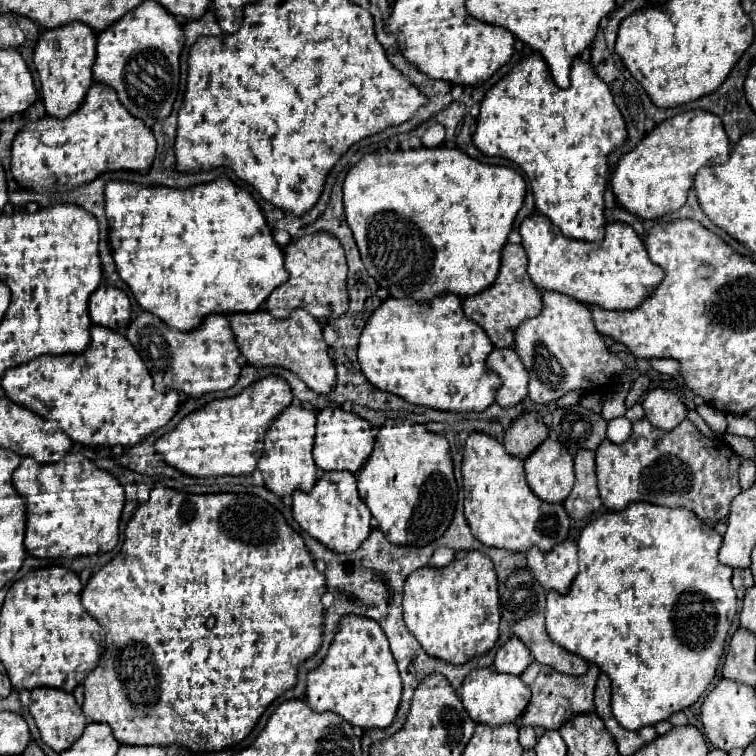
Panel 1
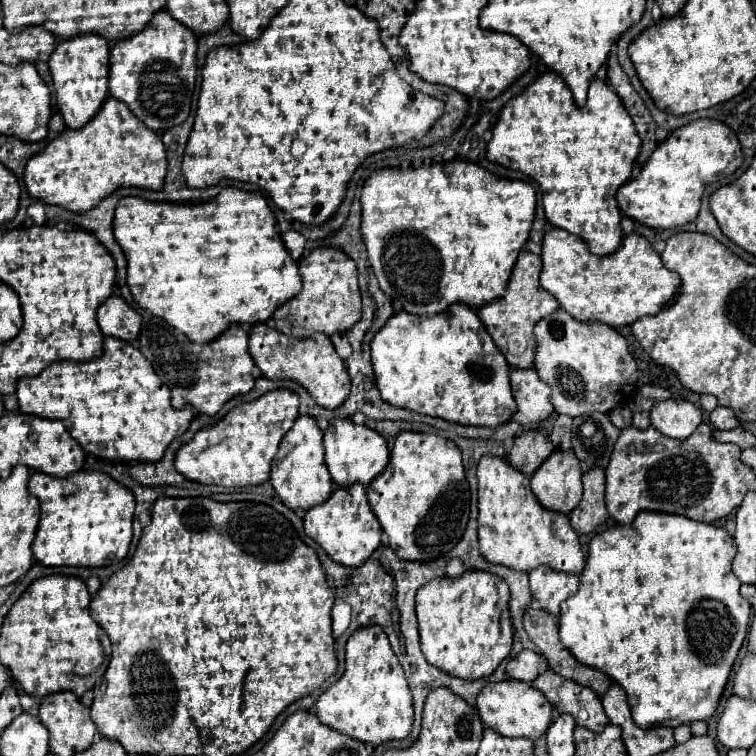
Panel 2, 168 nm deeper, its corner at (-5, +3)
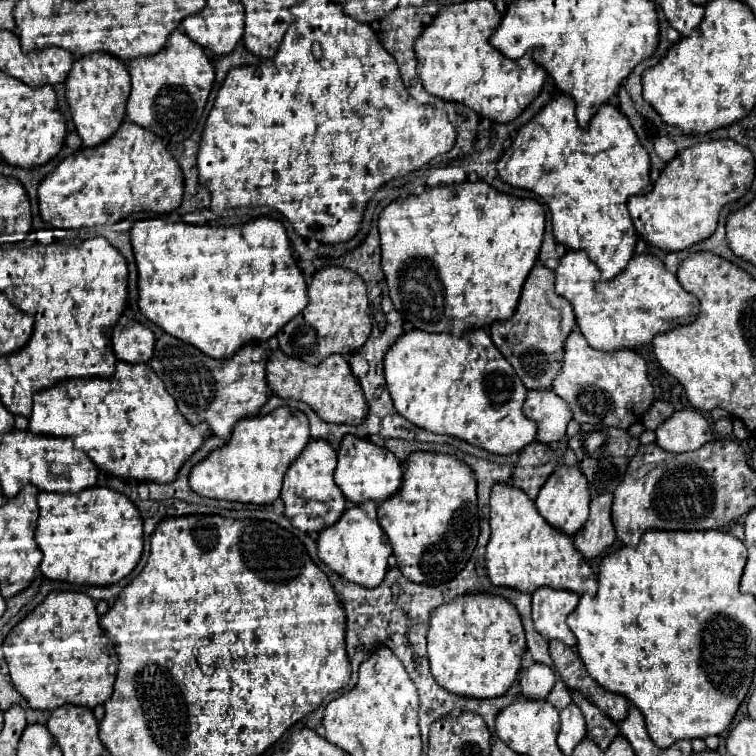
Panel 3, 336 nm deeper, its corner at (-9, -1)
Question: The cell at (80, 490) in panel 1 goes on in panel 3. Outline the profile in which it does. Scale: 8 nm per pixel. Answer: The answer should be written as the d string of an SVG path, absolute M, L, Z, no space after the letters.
M90 487L82 489L80 493L66 495L66 493L38 493L38 505L40 505L40 519L36 527L36 543L40 551L44 553L44 559L40 563L40 571L48 579L68 581L76 585L112 585L118 583L122 577L126 577L140 561L142 555L142 517L134 503L108 487Z

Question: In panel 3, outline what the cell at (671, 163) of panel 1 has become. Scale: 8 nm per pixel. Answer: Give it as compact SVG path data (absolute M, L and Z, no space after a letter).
M710 139L680 151L666 163L650 193L632 195L628 211L638 235L664 251L680 251L710 237L722 205L740 199L754 179L754 155L732 139Z

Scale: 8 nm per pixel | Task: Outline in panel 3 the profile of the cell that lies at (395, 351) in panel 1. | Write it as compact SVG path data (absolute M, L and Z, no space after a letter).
M412 329L398 337L384 355L384 377L396 411L414 425L432 433L462 437L470 445L482 447L490 453L510 455L524 449L536 439L536 425L522 413L522 401L526 399L526 387L510 367L510 363L498 353L490 341L486 329L470 329L462 337L450 333L424 333Z

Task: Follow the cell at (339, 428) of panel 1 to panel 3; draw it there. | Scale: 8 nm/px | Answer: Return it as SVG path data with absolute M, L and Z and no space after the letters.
M346 435L338 449L338 465L334 471L334 479L350 503L362 503L368 499L384 501L398 491L402 481L402 465L392 451L378 447L368 439Z

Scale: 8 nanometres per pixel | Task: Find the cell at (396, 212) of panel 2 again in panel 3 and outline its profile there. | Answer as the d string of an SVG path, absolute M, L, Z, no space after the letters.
M484 181L432 187L422 195L392 201L378 217L378 233L382 271L394 307L414 329L452 335L462 335L468 329L490 325L490 321L512 317L522 281L526 281L540 253L544 219L546 215L538 201L500 193Z

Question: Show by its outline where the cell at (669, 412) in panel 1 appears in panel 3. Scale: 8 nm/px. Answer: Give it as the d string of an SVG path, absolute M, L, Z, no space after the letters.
M696 409L674 411L664 423L656 429L656 443L672 453L694 451L714 439L708 419Z

